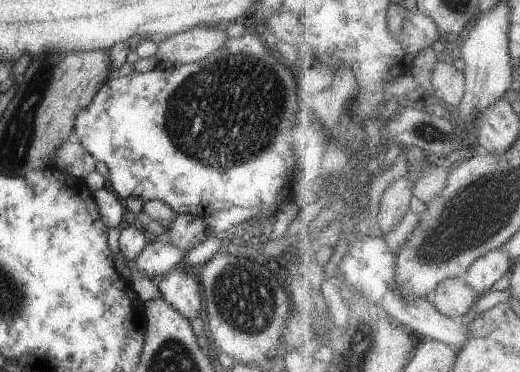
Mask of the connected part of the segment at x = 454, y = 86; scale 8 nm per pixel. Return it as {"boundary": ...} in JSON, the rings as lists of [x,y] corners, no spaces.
{"boundary":[[[440,58],[435,64],[432,83],[432,91],[434,91],[434,95],[440,98],[442,103],[460,108],[467,93],[465,71],[461,71],[456,65],[446,63]]]}

